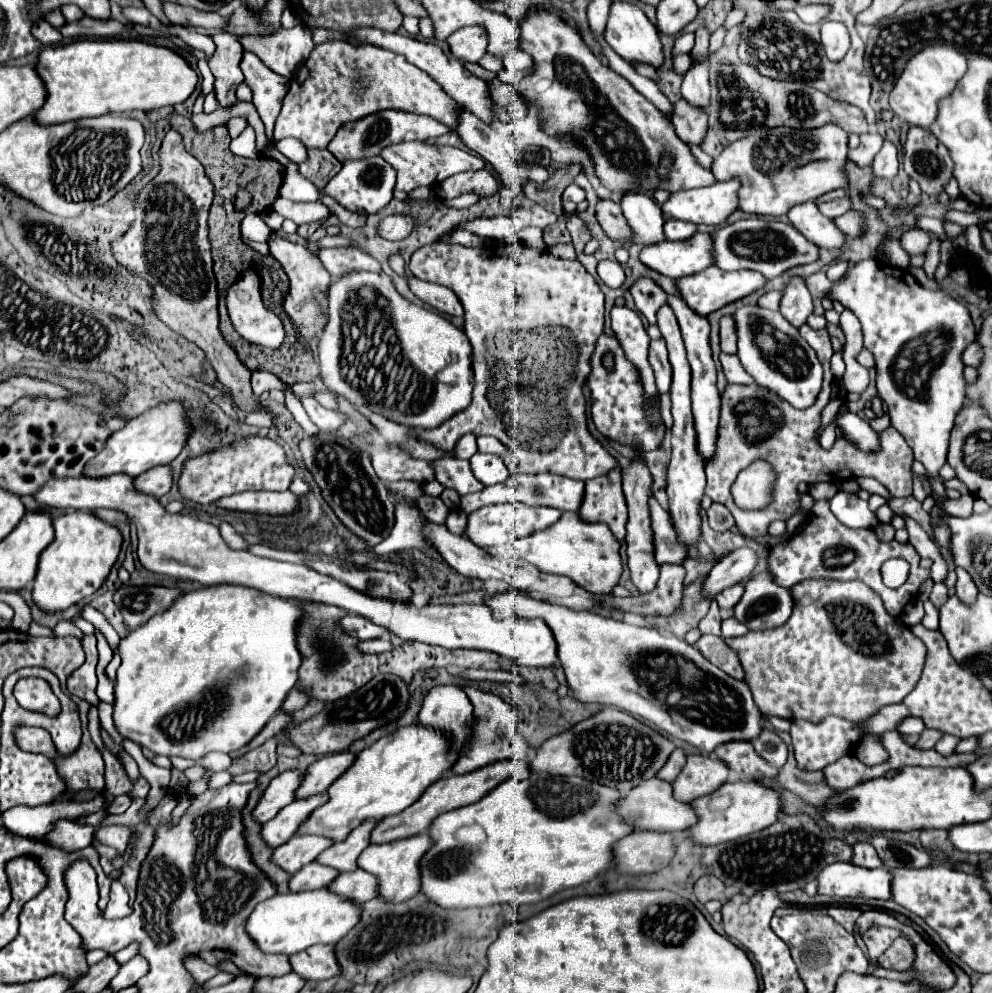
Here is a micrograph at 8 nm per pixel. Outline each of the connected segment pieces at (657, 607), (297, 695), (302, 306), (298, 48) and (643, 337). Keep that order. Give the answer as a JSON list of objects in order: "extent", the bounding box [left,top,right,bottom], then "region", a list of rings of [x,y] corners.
[{"extent":[609,564,685,616],"region":[[[663,564],[661,578],[653,592],[637,594],[631,598],[609,596],[609,600],[623,612],[633,612],[633,614],[641,614],[641,616],[649,616],[649,614],[665,616],[665,614],[671,614],[681,600],[683,578],[685,578],[685,568],[681,564],[677,564],[677,566]]]},{"extent":[279,690,307,714],"region":[[[291,690],[291,692],[287,694],[287,698],[285,698],[285,702],[283,702],[283,706],[281,706],[279,710],[285,710],[285,712],[293,714],[293,712],[301,710],[305,704],[307,704],[305,696],[301,696],[301,692],[297,692],[297,690]]]},{"extent":[269,232,331,346],"region":[[[275,232],[271,236],[271,240],[269,240],[269,248],[271,248],[271,256],[275,256],[281,262],[281,266],[287,272],[289,282],[291,282],[289,294],[287,294],[287,300],[285,300],[285,312],[295,322],[295,328],[301,334],[301,344],[309,346],[309,338],[311,336],[317,336],[317,332],[321,330],[321,326],[327,320],[325,316],[319,316],[317,314],[317,302],[323,298],[323,292],[331,284],[331,276],[323,268],[321,260],[315,258],[305,246],[295,244],[295,242],[289,242],[285,238],[279,238]]]},{"extent":[239,23,315,80],"region":[[[303,23],[283,29],[283,34],[279,32],[273,38],[245,36],[239,40],[245,50],[259,56],[268,68],[289,80],[315,47],[311,31]]]},{"extent":[611,306,659,398],"region":[[[615,306],[611,310],[611,324],[613,324],[613,332],[615,332],[621,348],[625,350],[625,356],[639,368],[641,382],[645,386],[645,394],[649,398],[659,396],[651,364],[647,362],[647,348],[649,348],[651,338],[645,330],[641,316],[627,306]]]}]

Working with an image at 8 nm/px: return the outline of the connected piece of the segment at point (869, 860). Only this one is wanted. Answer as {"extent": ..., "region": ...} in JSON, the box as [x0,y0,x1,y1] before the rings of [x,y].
{"extent":[853,842,881,868],"region":[[[857,842],[853,846],[853,852],[855,852],[853,864],[865,866],[865,868],[877,868],[877,866],[881,866],[881,858],[879,858],[877,850],[873,848],[873,844],[869,844],[869,842]]]}

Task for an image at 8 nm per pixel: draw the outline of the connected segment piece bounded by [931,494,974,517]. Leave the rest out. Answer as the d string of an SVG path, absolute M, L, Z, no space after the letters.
M931 494L936 502L951 516L968 517L973 513L974 498L971 495L962 495L958 499L939 500Z

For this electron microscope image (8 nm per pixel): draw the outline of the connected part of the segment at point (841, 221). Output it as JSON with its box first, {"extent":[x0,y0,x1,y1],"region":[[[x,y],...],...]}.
{"extent":[835,210,867,238],"region":[[[855,210],[839,216],[839,218],[835,220],[835,224],[837,224],[847,236],[851,236],[851,238],[859,238],[859,236],[863,236],[863,232],[867,230],[865,214],[863,214],[863,212],[855,212]]]}

